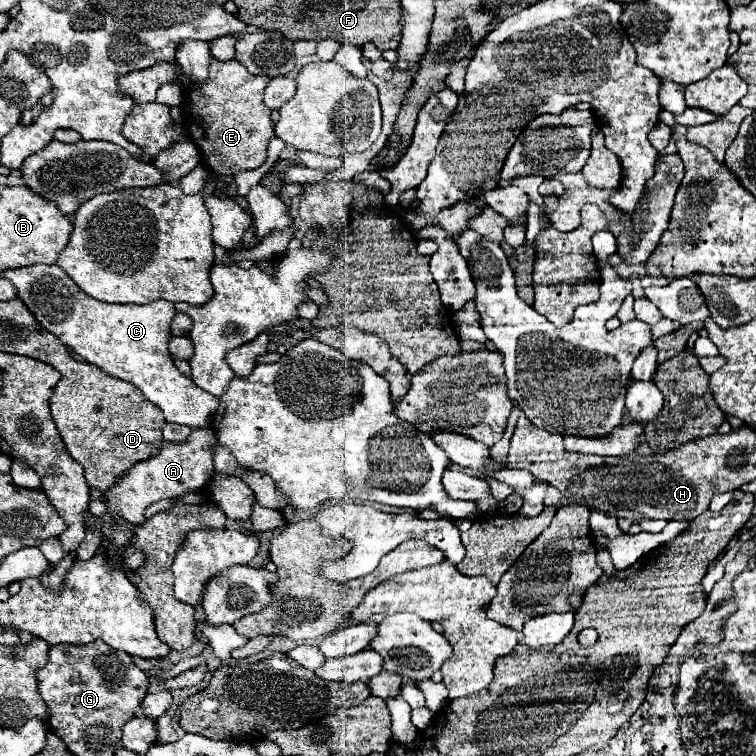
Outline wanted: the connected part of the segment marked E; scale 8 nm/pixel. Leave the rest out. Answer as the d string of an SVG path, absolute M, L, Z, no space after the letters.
M210 58L208 68L208 82L202 82L202 86L194 80L188 80L184 88L184 104L182 104L182 128L188 134L188 138L198 146L202 164L216 176L234 176L240 170L254 170L266 162L266 146L268 140L274 136L270 110L262 102L262 94L266 84L270 82L268 76L252 76L238 60L226 60L220 62L216 58Z

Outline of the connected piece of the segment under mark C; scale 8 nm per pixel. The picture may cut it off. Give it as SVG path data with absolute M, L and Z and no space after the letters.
M24 266L6 270L4 278L16 286L18 298L28 306L42 328L58 336L82 360L140 388L144 396L164 412L166 422L190 428L204 428L212 424L218 398L182 376L168 354L170 322L176 314L172 302L156 300L142 306L98 302L82 292L60 266Z

